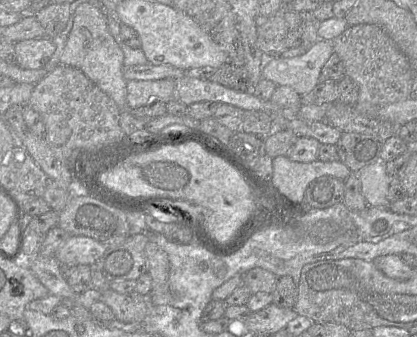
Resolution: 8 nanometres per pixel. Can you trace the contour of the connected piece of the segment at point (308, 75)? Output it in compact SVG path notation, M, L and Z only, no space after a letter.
M319 39L301 56L268 58L263 78L278 86L289 86L302 96L320 82L321 70L333 52L331 41Z

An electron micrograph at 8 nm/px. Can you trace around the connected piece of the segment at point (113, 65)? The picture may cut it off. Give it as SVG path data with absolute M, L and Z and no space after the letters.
M93 1L84 2L76 8L60 61L61 65L80 69L121 110L130 110L127 106L127 80L123 75L124 53L109 32L106 13L95 6Z

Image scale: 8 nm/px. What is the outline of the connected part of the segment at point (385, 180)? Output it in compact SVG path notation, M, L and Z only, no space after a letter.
M378 160L357 172L361 183L361 192L368 206L386 207L387 192L391 177L387 174L385 162Z

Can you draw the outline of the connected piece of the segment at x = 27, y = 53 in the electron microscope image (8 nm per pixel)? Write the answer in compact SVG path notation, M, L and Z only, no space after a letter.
M48 37L22 40L14 44L17 64L24 69L43 68L53 56L56 45Z

